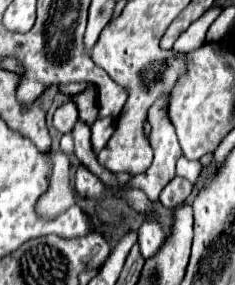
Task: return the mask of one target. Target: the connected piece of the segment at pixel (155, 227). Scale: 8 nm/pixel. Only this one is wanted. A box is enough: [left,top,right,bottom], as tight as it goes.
[138,218,164,258]

